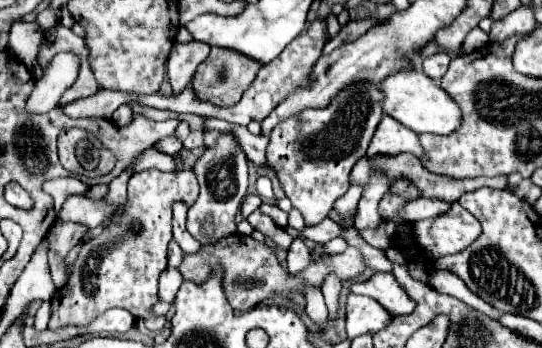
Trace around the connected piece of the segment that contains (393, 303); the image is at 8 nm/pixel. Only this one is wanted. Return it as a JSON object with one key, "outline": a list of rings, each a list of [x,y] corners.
{"outline":[[[375,271],[371,279],[363,283],[353,283],[351,291],[357,295],[367,295],[383,305],[391,315],[405,315],[415,309],[415,301],[399,287],[391,273]]]}

